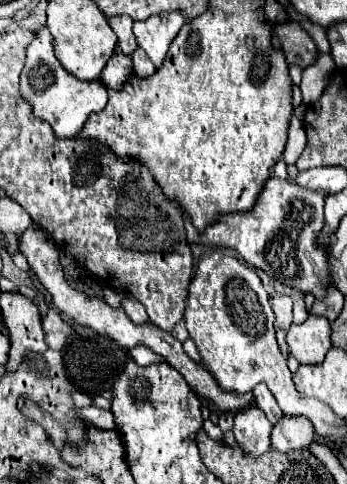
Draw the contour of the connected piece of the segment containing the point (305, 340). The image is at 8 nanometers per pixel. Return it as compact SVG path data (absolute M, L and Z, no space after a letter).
M309 315L301 325L291 325L287 333L287 345L291 355L301 365L323 363L327 351L331 349L331 325L325 317Z

